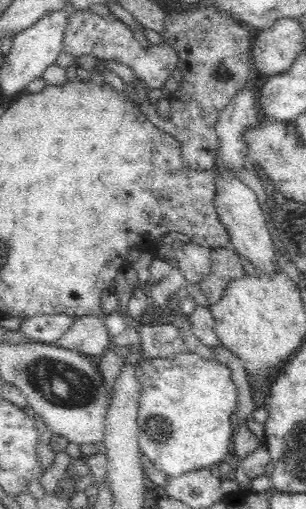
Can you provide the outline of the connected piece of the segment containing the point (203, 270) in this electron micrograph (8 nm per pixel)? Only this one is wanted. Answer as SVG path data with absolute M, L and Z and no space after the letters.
M194 242L182 243L178 249L173 248L179 270L188 283L200 285L200 281L209 274L211 249Z

